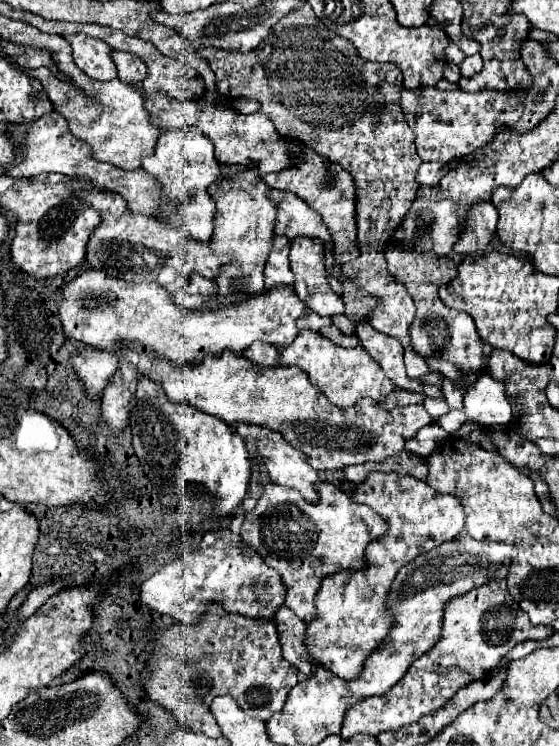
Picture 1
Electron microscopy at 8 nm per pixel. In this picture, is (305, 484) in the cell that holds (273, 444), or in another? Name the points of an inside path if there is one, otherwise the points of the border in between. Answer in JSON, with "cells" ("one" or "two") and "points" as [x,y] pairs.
{"cells":"one","points":[[279,456]]}

